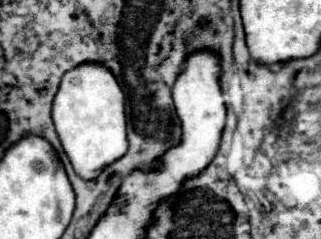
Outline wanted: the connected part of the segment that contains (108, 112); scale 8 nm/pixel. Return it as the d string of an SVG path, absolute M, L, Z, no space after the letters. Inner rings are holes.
M81 63L63 75L53 99L53 123L75 173L83 179L99 177L107 165L127 153L125 95L103 63Z

